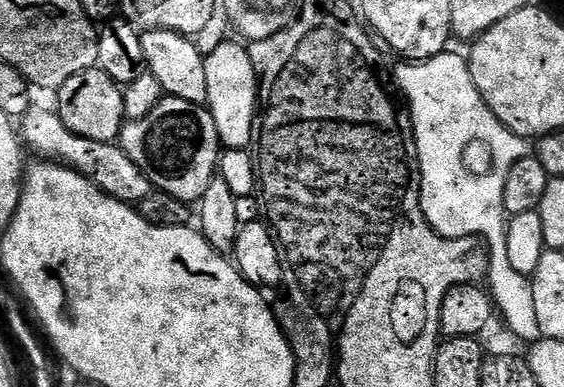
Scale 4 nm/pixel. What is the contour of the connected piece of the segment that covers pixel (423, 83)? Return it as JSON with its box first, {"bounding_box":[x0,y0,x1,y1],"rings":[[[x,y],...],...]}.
{"bounding_box":[394,50,541,346],"rings":[[[445,50],[439,52],[434,58],[429,60],[418,60],[415,62],[400,62],[396,68],[396,76],[394,75],[394,84],[402,93],[403,99],[408,105],[409,112],[412,113],[412,129],[416,135],[416,157],[420,163],[420,205],[424,211],[425,218],[430,222],[430,226],[447,240],[467,240],[469,238],[479,238],[484,241],[488,249],[488,279],[486,281],[487,291],[490,293],[495,311],[504,319],[504,324],[517,336],[520,340],[525,340],[525,345],[531,346],[541,339],[540,327],[538,326],[538,313],[534,307],[534,286],[529,277],[518,274],[518,270],[514,270],[513,264],[510,263],[510,250],[508,249],[508,220],[504,211],[504,199],[502,198],[502,190],[506,190],[506,174],[510,174],[510,166],[514,166],[514,162],[518,162],[523,156],[529,155],[530,144],[525,137],[512,132],[503,124],[499,118],[490,110],[490,106],[486,106],[486,102],[482,98],[482,94],[478,94],[478,86],[474,86],[474,78],[468,69],[467,59],[463,55],[452,52],[453,50]]]}

